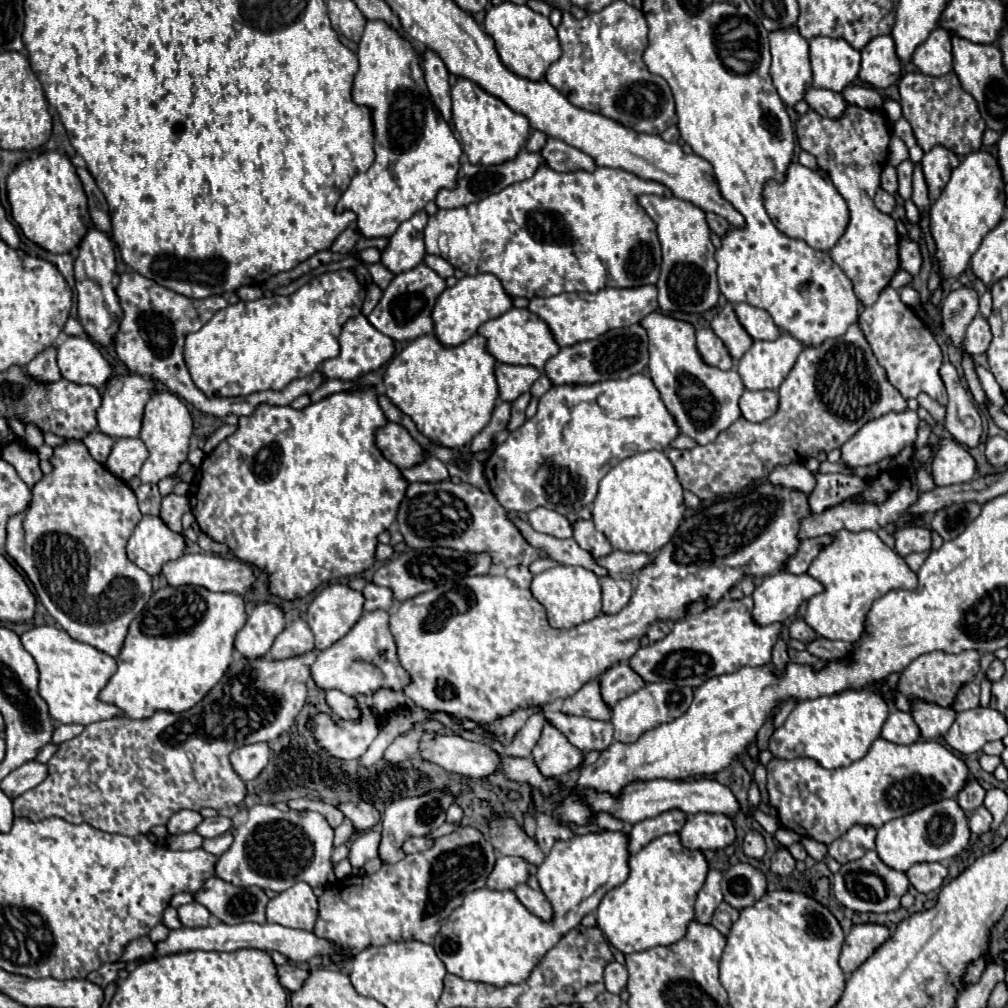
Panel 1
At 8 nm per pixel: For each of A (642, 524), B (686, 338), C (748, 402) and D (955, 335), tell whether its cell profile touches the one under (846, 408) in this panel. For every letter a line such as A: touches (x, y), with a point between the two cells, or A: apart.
A: touches (675, 471)
B: touches (719, 433)
C: touches (764, 419)
D: apart

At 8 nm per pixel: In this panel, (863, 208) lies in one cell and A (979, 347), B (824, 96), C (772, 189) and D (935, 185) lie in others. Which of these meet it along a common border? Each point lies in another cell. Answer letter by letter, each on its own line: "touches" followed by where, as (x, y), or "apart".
A: apart
B: touches (829, 117)
C: touches (845, 203)
D: apart

